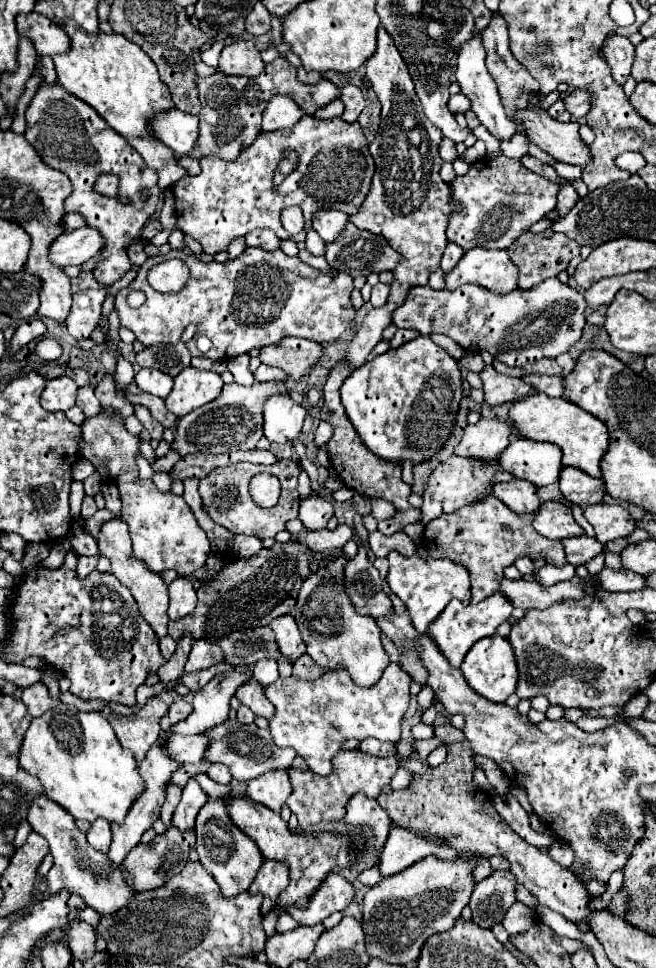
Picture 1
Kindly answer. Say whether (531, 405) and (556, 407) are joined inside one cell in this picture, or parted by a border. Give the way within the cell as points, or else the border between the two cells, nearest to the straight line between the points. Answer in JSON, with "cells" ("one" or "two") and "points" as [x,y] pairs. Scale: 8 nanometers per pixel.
{"cells":"one","points":[[542,413]]}

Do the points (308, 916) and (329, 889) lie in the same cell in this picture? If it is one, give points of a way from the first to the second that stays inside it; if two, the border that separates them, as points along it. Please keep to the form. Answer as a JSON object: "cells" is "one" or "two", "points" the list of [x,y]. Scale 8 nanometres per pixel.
{"cells":"one","points":[[317,903]]}

